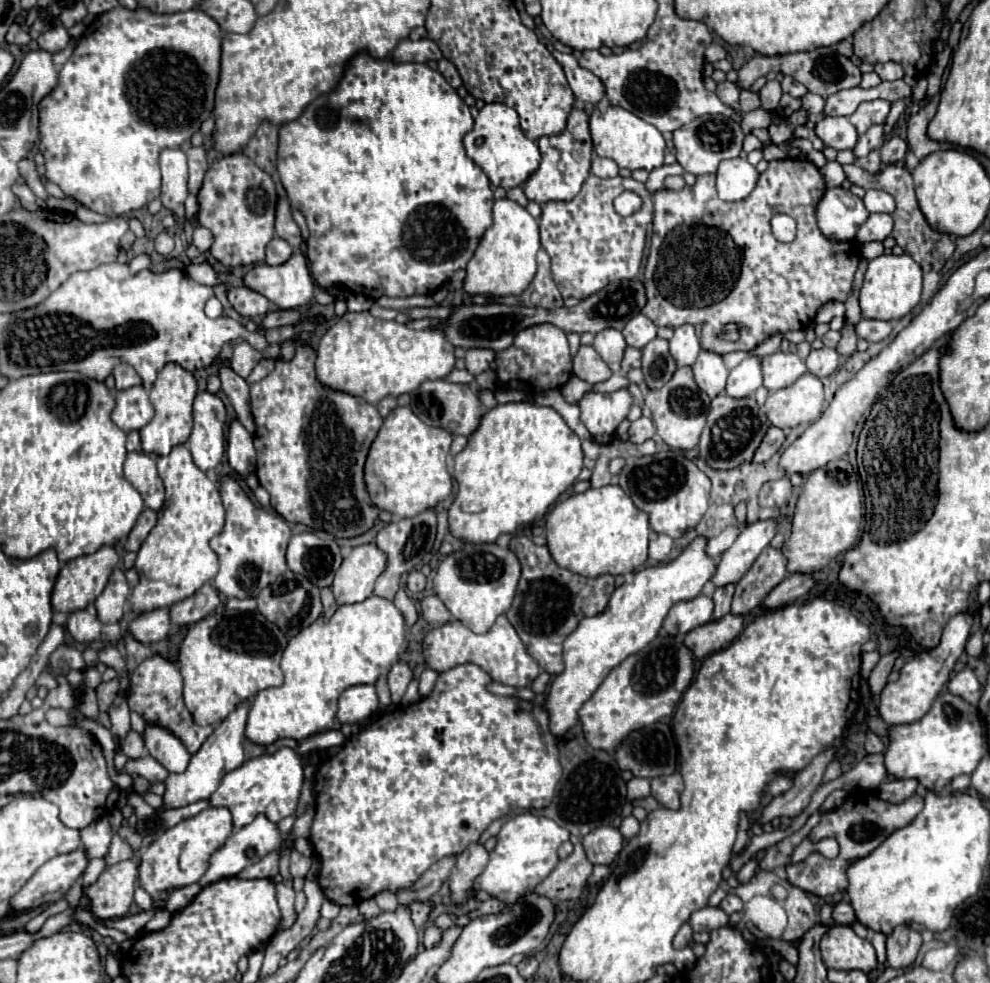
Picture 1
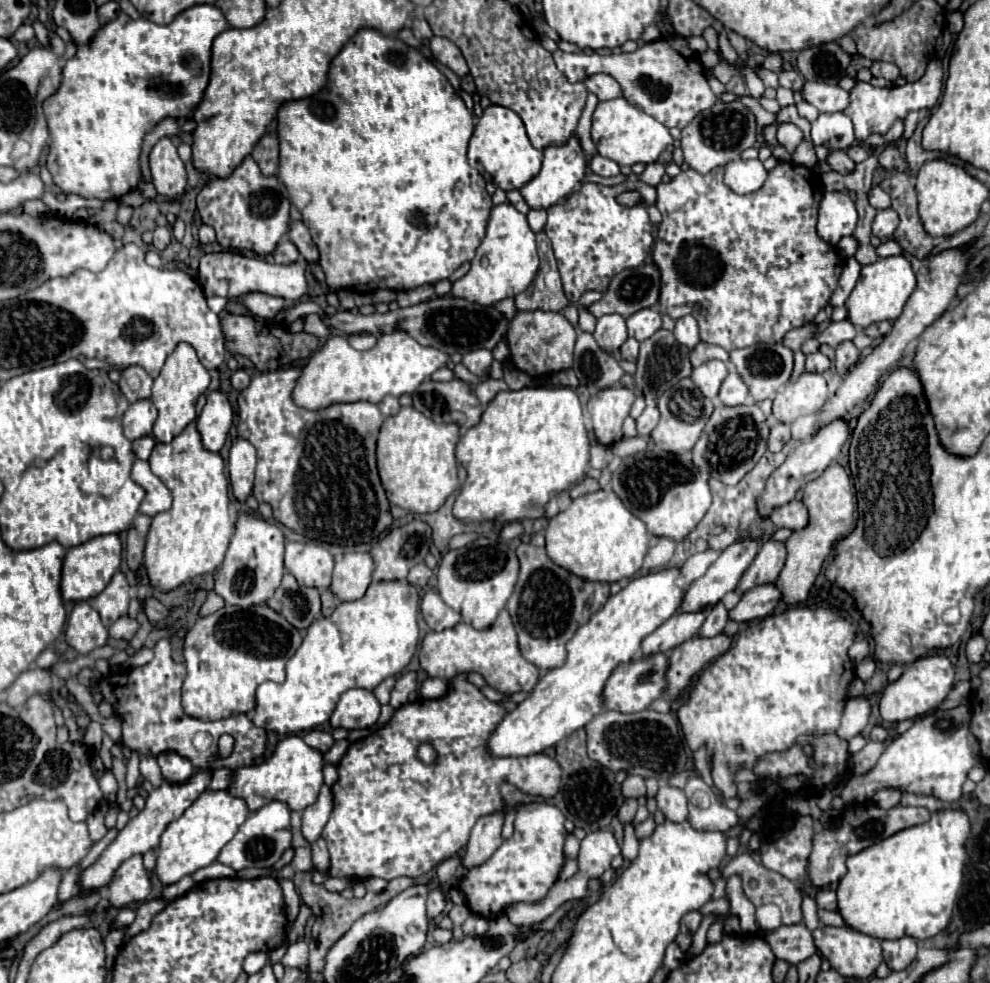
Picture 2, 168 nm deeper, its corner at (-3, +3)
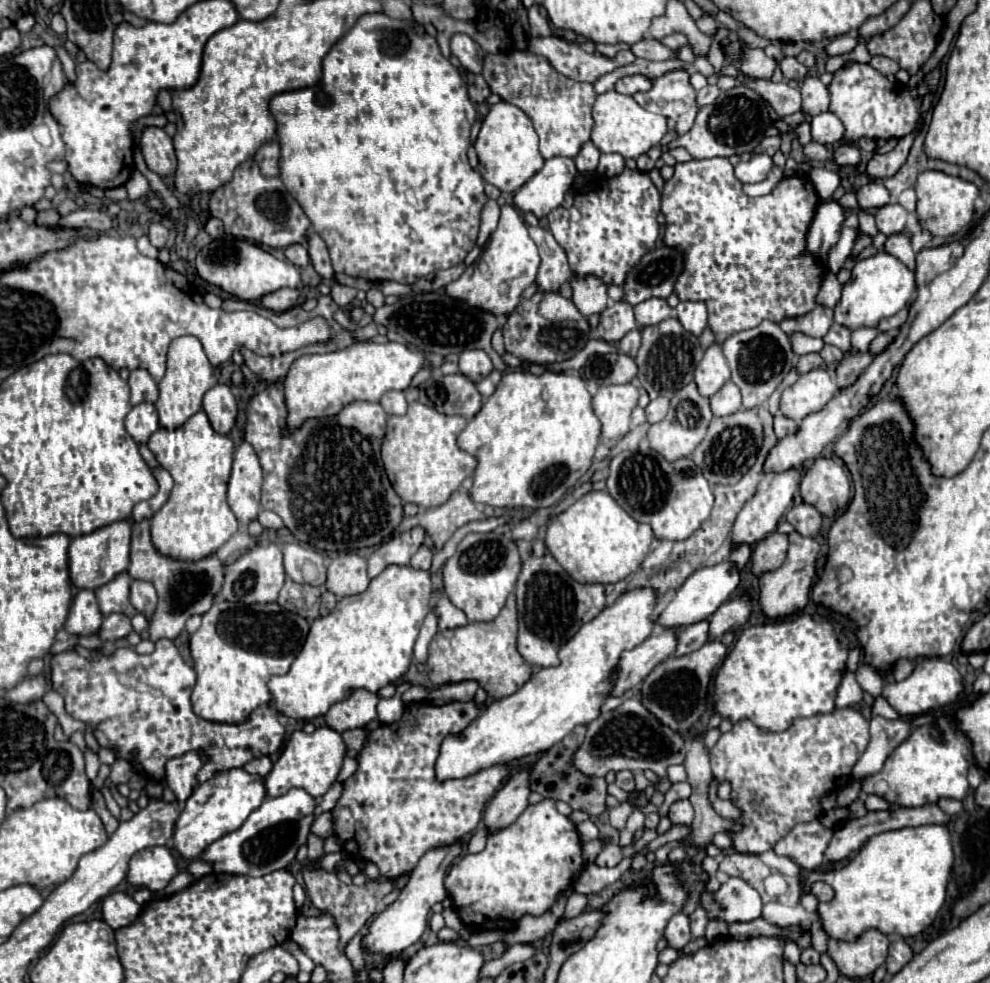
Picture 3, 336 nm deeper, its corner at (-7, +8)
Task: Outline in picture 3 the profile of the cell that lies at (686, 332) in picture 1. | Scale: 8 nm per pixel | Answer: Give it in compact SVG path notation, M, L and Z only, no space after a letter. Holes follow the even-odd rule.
M680 301L676 307L676 315L682 323L682 327L700 337L702 331L706 329L706 305L698 301Z

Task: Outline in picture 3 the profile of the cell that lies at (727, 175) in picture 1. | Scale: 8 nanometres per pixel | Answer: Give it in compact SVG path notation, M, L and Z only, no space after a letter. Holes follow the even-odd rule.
M754 155L750 161L740 161L736 165L736 177L742 183L760 183L772 169L772 157L768 155Z

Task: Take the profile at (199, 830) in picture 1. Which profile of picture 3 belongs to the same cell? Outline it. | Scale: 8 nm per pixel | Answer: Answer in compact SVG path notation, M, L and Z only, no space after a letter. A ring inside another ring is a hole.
M244 769L234 771L220 771L214 775L214 779L208 779L206 783L198 785L194 793L188 797L184 811L176 819L172 845L180 853L182 859L192 861L198 859L206 847L220 837L236 831L252 811L256 811L266 797L266 789L260 775L250 775Z

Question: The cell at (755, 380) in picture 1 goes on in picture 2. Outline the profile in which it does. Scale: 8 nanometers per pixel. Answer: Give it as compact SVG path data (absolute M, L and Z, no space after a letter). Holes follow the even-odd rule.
M730 372L728 378L722 382L722 388L718 392L718 402L726 406L738 406L738 404L746 404L748 398L750 394L742 378L736 372Z

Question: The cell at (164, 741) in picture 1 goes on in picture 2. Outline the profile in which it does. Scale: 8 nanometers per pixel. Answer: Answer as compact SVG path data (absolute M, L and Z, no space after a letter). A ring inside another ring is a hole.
M164 752L156 760L162 770L164 780L170 784L184 784L194 774L194 766L186 758L182 758L174 752Z

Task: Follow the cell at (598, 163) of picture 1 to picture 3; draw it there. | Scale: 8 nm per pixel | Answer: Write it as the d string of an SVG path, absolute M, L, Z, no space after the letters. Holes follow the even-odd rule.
M602 153L596 173L610 179L614 175L620 175L622 169L624 169L624 157L622 155L618 155L618 153Z

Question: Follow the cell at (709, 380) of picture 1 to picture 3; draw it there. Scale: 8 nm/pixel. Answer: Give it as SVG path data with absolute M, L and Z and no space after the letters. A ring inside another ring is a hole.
M714 343L714 347L708 347L704 351L704 359L696 367L694 381L702 395L712 397L728 379L730 379L730 367L726 363L722 347Z

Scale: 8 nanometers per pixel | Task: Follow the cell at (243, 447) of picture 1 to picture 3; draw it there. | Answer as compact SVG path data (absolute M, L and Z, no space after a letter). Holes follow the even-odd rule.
M242 443L234 453L232 475L228 483L228 505L242 523L256 519L260 511L262 467L258 455L250 443Z

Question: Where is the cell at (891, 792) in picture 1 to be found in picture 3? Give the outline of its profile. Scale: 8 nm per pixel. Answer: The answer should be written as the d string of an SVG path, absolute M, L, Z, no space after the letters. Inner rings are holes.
M868 795L866 797L866 809L868 811L880 811L880 809L890 809L890 803L880 797L880 795Z

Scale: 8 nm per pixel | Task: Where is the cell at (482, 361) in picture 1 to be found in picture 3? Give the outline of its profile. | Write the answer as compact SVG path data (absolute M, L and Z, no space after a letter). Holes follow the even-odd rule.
M464 351L460 355L460 373L478 383L492 371L492 361L484 351Z

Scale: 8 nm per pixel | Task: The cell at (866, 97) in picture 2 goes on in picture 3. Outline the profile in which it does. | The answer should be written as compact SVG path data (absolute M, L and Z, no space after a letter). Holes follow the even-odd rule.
M852 63L840 71L834 73L834 81L830 83L830 111L834 111L844 127L846 135L844 139L848 143L856 143L860 137L872 137L872 139L900 139L908 133L912 133L916 121L918 121L918 109L920 99L928 93L936 93L940 83L940 69L932 69L924 75L924 79L916 85L902 85L888 81L882 73L872 69L870 65Z

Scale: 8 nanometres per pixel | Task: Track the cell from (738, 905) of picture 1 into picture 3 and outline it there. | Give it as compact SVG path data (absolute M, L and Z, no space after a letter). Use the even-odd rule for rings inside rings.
M698 907L692 915L690 915L690 929L692 929L692 937L704 937L704 929L708 925L708 913L706 909Z

